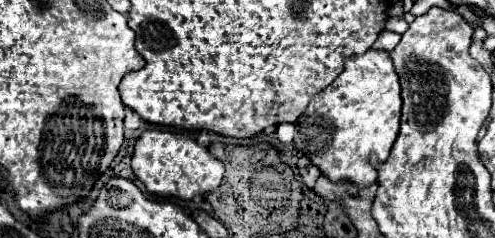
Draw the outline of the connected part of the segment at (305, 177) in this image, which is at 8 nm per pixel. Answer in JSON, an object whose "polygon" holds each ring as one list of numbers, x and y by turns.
{"polygon":[[304,157,296,163,296,169,298,169,298,173,300,173,300,177,302,177,302,183,306,185,306,189,314,189,314,183,316,183,316,179,318,179,318,171,314,169,314,165,310,165]]}

